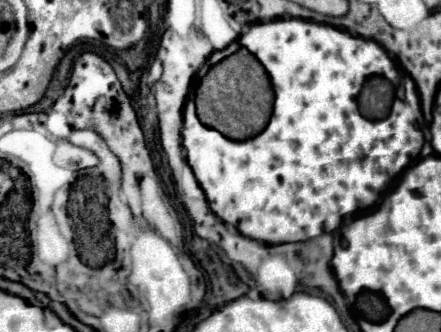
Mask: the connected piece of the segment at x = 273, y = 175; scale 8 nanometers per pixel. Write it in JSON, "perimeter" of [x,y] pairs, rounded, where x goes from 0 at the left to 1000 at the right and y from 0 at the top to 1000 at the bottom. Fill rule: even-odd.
{"perimeter":[[[635,54],[571,72],[540,120],[503,157],[481,163],[472,193],[490,193],[549,142],[562,145],[603,205],[626,283],[608,380],[567,428],[526,428],[499,398],[454,373],[440,337],[440,301],[431,295],[417,319],[417,386],[410,398],[426,494],[472,596],[481,639],[512,675],[531,681],[544,705],[603,735],[644,735],[703,723],[730,699],[757,699],[785,657],[834,639],[907,536],[907,524],[943,488],[961,434],[964,383],[943,259],[848,120],[798,108],[794,96],[744,72]],[[848,223],[871,229],[893,253],[916,235],[918,274],[912,301],[893,304],[884,349],[853,367],[816,349],[807,319],[807,289],[816,277],[816,253],[825,253],[825,229]]]}

